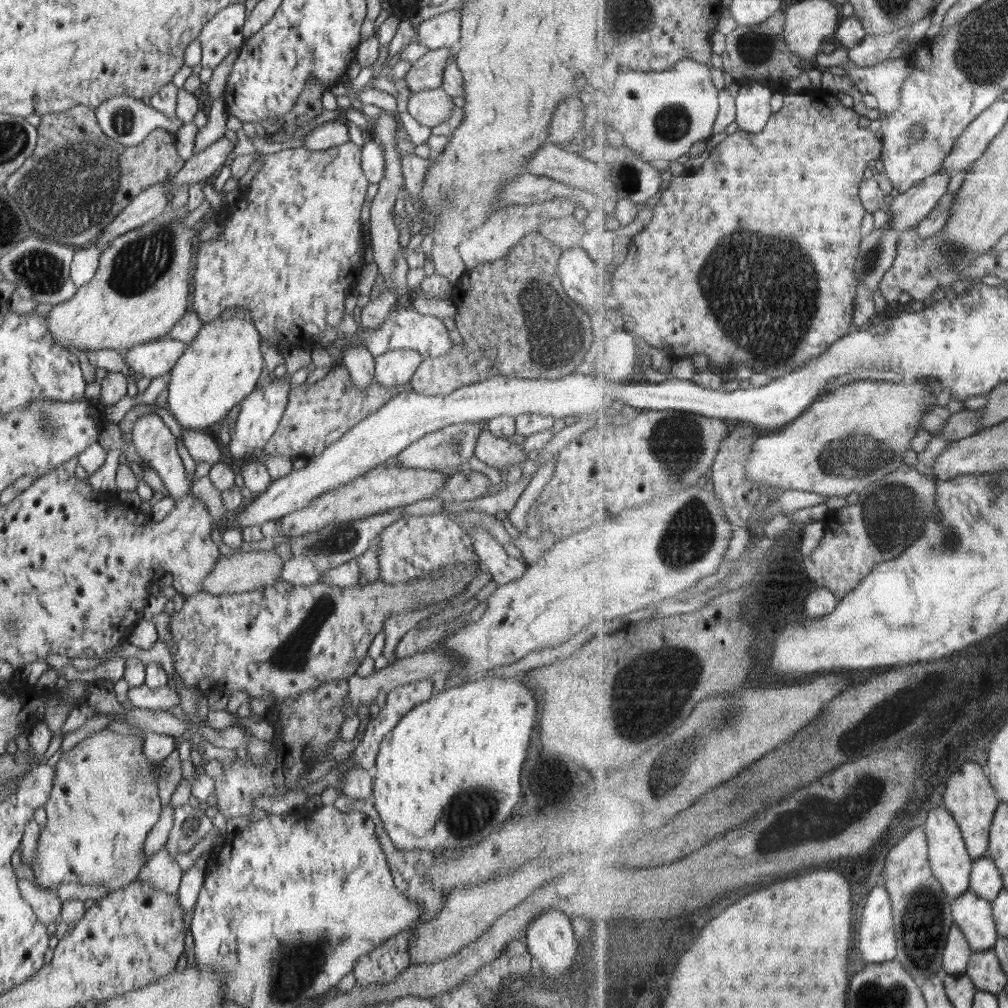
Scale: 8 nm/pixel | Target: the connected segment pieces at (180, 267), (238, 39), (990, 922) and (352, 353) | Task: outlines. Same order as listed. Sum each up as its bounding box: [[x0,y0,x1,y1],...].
[[46,204,202,352],[196,3,246,69],[953,888,1002,951],[341,345,375,390]]

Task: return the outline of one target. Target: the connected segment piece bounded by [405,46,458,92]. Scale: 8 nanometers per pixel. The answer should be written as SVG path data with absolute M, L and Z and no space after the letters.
M442 48L434 51L427 50L421 58L411 64L405 80L411 92L434 89L443 83L446 65L454 59L458 48Z

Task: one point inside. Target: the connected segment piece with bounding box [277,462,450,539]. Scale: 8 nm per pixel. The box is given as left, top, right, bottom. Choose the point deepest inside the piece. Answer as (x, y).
(386, 487)

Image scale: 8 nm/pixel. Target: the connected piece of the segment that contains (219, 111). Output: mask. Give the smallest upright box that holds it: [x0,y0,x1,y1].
[193,97,228,154]

